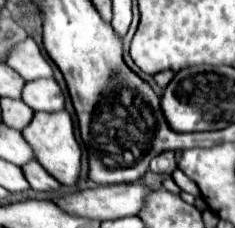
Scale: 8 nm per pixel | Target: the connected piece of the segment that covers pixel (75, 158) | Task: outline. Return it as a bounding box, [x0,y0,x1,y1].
[22,110,82,186]

